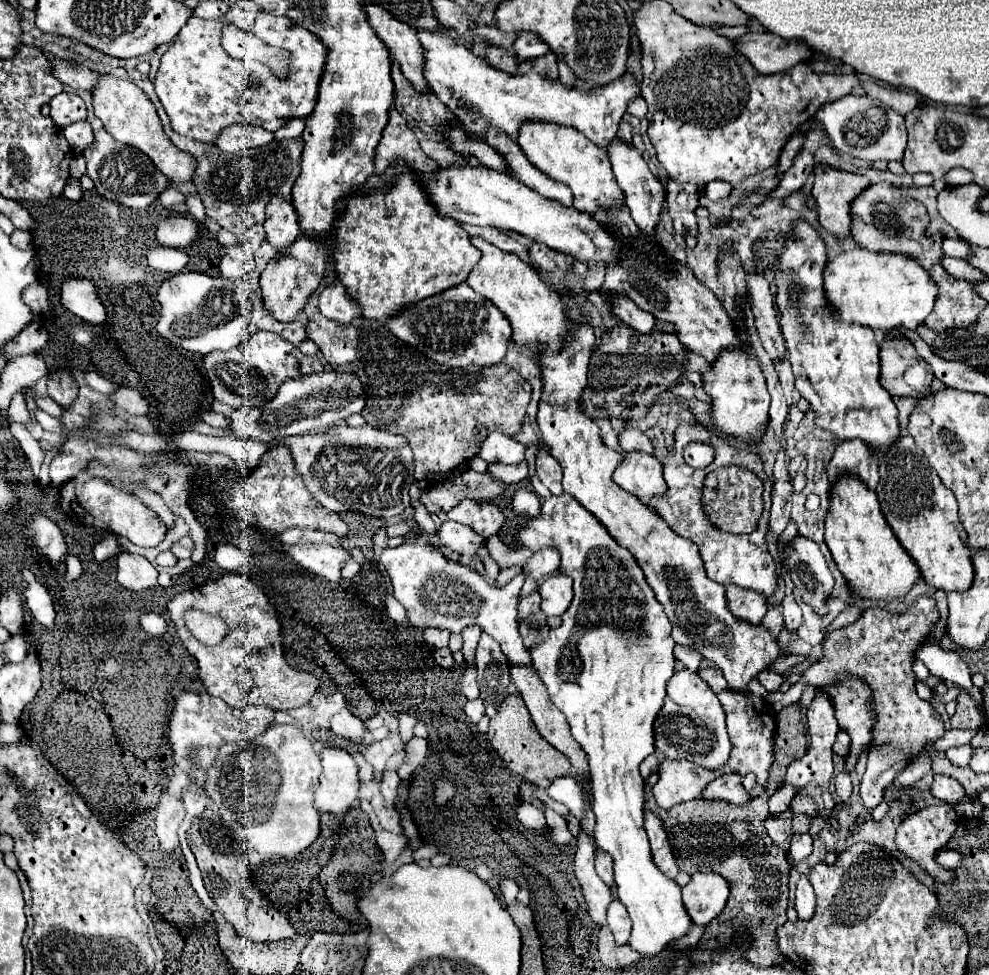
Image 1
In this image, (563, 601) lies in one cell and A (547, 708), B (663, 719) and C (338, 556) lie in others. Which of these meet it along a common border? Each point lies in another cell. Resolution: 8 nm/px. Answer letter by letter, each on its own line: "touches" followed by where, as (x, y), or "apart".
A: apart
B: apart
C: apart

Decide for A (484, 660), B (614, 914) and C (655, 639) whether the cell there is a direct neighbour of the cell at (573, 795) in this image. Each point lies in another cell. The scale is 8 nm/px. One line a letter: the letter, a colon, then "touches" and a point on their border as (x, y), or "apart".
A: apart
B: apart
C: touches (594, 821)

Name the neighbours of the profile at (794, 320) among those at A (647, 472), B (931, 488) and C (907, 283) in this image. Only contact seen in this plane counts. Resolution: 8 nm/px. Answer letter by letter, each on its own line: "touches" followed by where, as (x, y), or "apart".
A: apart
B: touches (892, 443)
C: touches (835, 309)

